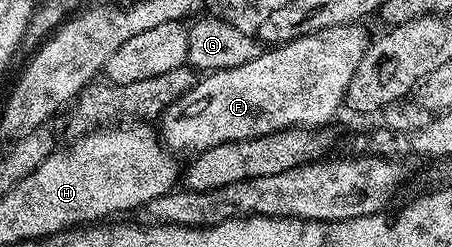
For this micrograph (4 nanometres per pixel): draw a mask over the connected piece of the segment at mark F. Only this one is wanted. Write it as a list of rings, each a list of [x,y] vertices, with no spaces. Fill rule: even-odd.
[[[363,22],[330,25],[330,29],[318,29],[289,43],[269,46],[261,50],[254,61],[246,61],[246,65],[205,74],[160,116],[158,134],[164,146],[173,153],[195,153],[226,141],[246,141],[291,127],[325,128],[340,107],[345,106],[348,86],[358,70],[358,61],[362,61],[368,48],[370,34],[364,26]]]

